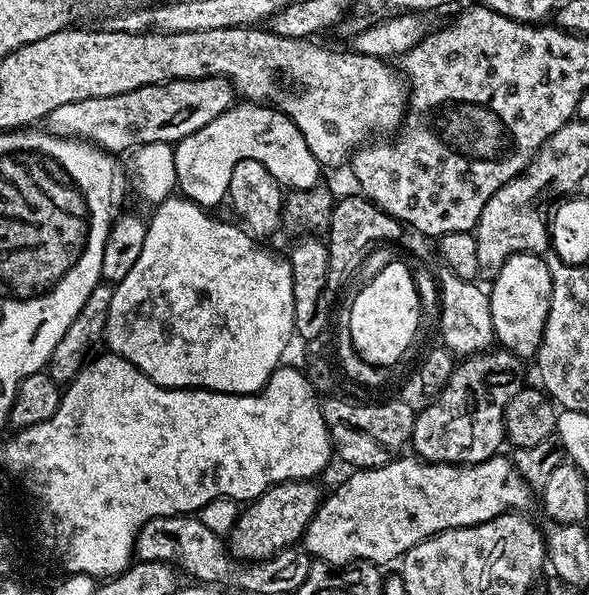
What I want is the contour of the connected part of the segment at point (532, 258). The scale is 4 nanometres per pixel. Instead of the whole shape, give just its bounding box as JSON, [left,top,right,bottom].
[488,253,552,359]

